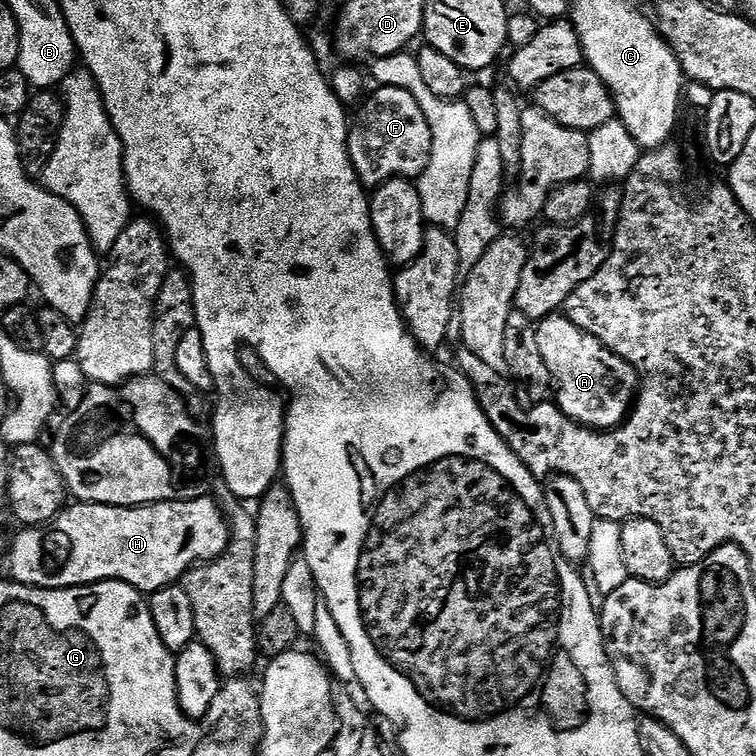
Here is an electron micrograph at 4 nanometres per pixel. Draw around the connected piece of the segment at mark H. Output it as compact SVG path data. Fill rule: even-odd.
M211 495L199 496L197 500L164 500L160 504L141 504L139 508L123 508L122 506L110 506L109 504L81 504L72 502L65 507L63 512L56 515L55 520L47 527L28 526L10 540L10 547L7 549L8 572L7 575L18 584L29 584L32 588L83 588L86 584L97 584L103 580L120 580L132 588L145 594L156 592L160 588L168 588L171 584L183 581L184 575L189 570L209 560L217 560L228 545L228 522L226 512L223 512L218 505L212 501Z

